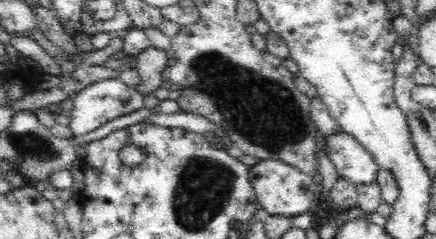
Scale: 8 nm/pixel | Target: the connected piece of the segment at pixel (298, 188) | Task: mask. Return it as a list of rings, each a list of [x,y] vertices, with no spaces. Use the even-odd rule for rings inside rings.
[[[260,160],[250,167],[250,177],[260,208],[270,215],[293,219],[307,212],[313,203],[315,186],[312,176],[281,160]]]

